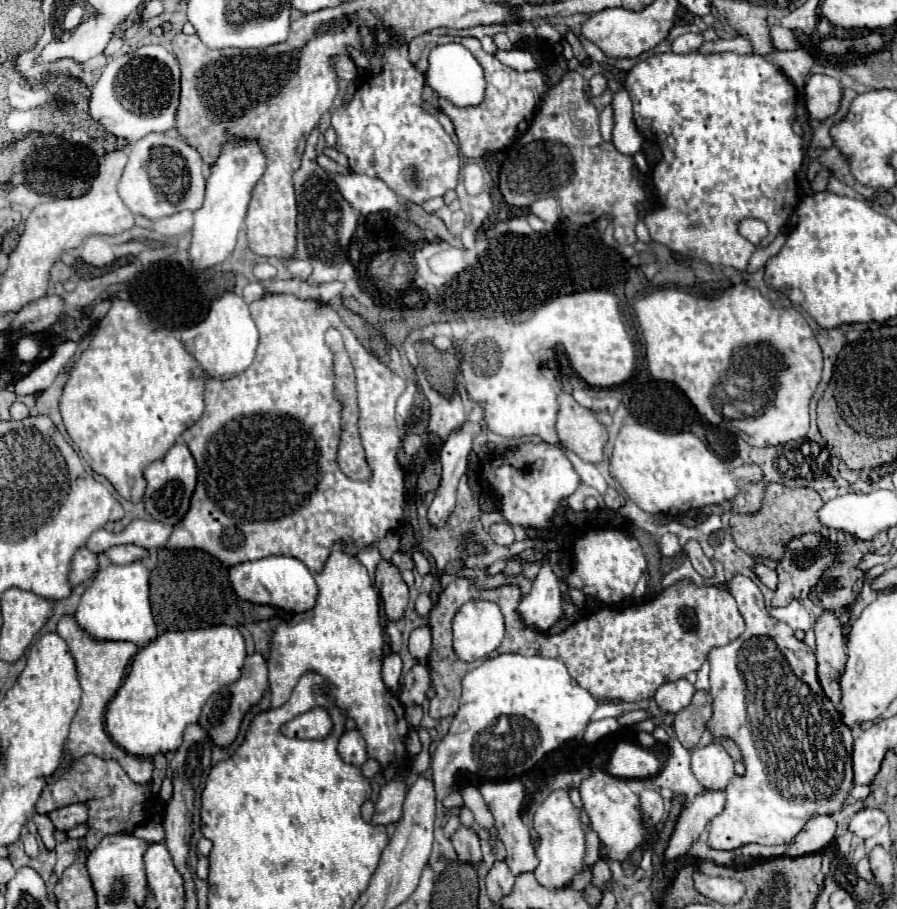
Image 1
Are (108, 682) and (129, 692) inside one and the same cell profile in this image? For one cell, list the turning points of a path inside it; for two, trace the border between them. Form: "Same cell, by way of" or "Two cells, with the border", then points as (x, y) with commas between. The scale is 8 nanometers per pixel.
Two cells, with the border (138, 653), (132, 660), (131, 665), (129, 665), (129, 671), (127, 671), (127, 676), (122, 682), (118, 693), (107, 705), (105, 725)

